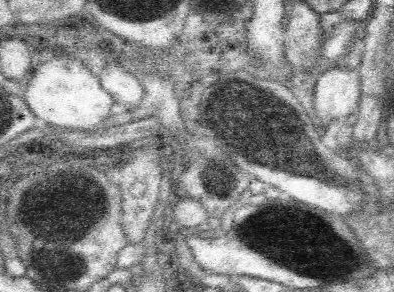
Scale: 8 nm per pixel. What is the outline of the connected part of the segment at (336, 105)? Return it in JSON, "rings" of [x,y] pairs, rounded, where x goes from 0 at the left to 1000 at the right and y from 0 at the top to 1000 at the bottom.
{"rings":[[[853,229],[810,260],[799,301],[799,394],[820,432],[843,408],[888,401],[911,366],[916,260],[909,233]]]}

